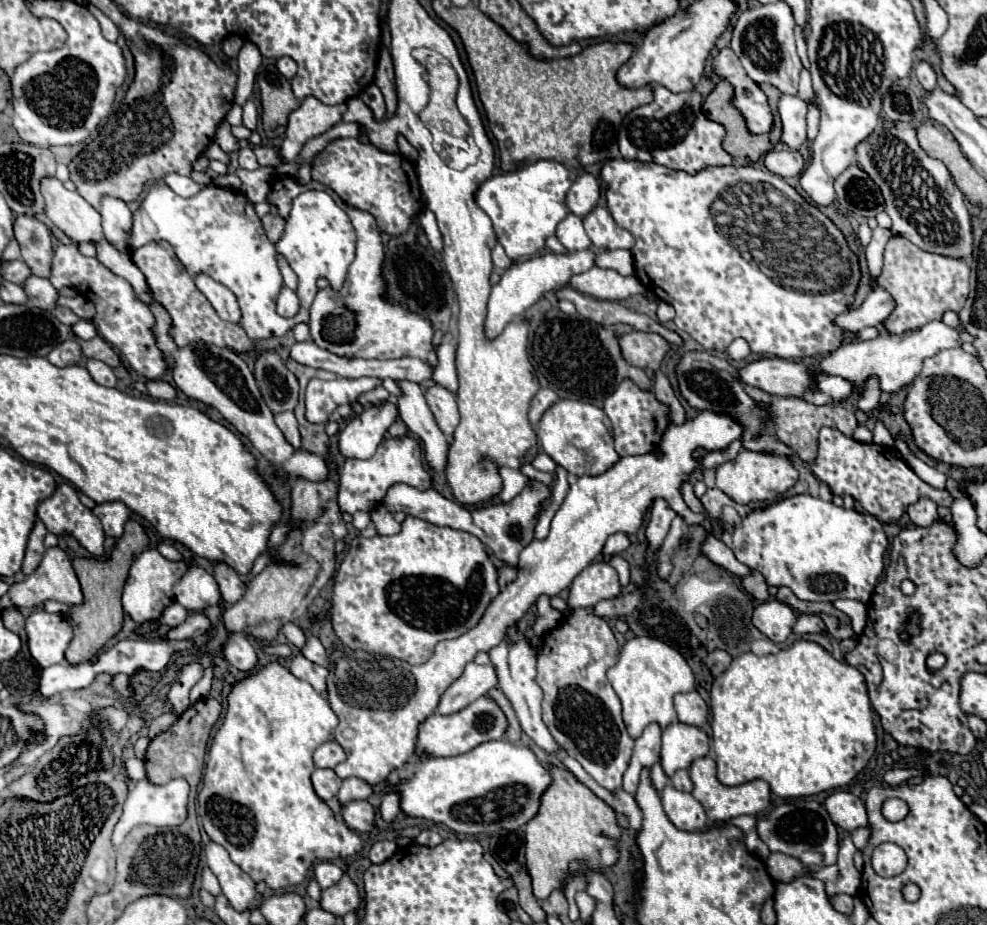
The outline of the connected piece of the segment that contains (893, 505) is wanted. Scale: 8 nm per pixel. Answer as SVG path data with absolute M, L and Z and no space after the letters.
M822 428L818 436L818 458L812 462L812 472L818 480L826 482L830 490L838 496L850 494L860 502L864 512L870 512L884 524L902 518L906 508L918 502L922 496L934 500L940 506L950 506L954 498L942 488L934 488L902 460L892 448L878 444L862 444L850 436L844 436L838 428Z

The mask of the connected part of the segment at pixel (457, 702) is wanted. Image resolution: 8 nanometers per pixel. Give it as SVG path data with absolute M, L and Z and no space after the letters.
M470 662L470 664L466 664L464 674L442 694L436 712L444 714L444 716L460 712L468 704L472 704L474 700L484 696L490 688L494 688L496 682L498 680L496 680L496 672L494 672L492 664L478 666L478 664Z

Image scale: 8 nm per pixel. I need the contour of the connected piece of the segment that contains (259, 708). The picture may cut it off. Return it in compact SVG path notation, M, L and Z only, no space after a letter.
M270 662L264 668L260 668L258 672L248 674L246 678L236 680L232 684L230 694L228 694L228 710L226 710L222 726L218 728L218 732L214 736L214 742L210 746L210 752L208 752L206 772L204 772L204 778L202 778L202 790L198 792L198 814L202 818L202 826L204 826L206 834L210 836L210 840L222 844L228 850L232 862L236 866L240 866L244 872L248 872L248 876L252 876L254 882L264 880L272 890L284 890L288 886L304 882L304 878L306 878L310 866L314 864L314 860L336 860L336 858L354 856L364 846L360 836L356 836L344 822L336 822L332 810L316 796L316 792L312 788L312 782L310 782L310 774L314 772L312 752L320 744L324 744L332 738L332 732L334 732L336 726L338 726L338 716L332 712L328 700L324 696L320 696L308 682L296 680L296 676L292 676L292 672L288 672L288 668L284 668L280 662Z

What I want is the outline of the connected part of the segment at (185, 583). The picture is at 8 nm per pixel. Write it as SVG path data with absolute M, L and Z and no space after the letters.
M192 566L188 574L174 584L174 596L188 612L202 612L220 602L220 590L214 576L200 566Z

